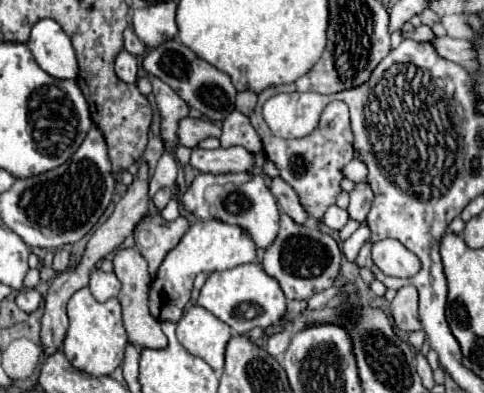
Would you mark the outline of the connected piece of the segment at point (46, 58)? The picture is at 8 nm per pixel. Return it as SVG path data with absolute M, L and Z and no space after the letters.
M39 19L27 41L37 65L57 79L77 77L77 59L71 37L61 29L55 19Z

